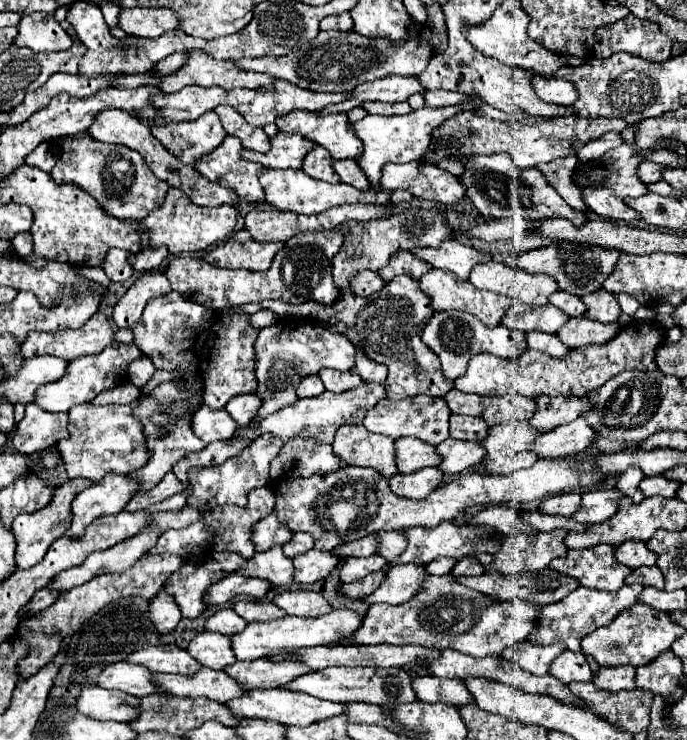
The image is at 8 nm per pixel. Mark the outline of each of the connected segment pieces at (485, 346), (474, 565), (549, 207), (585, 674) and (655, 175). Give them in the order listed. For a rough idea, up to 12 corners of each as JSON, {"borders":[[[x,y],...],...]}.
{"borders":[[[437,311],[423,341],[457,379],[477,353],[515,359],[525,333],[483,325],[465,311]],[[475,557],[459,559],[453,575],[469,577],[485,573]],[[479,155],[459,177],[475,209],[499,219],[565,217],[583,225],[539,169]],[[561,653],[549,673],[563,683],[591,681],[583,653]],[[645,161],[637,175],[643,183],[655,183],[663,177],[667,165]]]}

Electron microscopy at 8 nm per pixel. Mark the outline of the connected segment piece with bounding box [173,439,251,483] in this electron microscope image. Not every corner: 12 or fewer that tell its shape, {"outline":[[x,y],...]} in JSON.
{"outline":[[247,439],[209,443],[173,467],[181,483],[189,469],[221,465],[249,447]]}

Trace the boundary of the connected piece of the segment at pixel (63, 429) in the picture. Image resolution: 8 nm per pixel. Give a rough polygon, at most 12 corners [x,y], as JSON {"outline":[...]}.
{"outline":[[29,403],[11,443],[31,455],[67,437],[67,413]]}

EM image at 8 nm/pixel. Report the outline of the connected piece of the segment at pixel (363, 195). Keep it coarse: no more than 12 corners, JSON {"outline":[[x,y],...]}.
{"outline":[[263,169],[265,203],[323,213],[343,203],[389,203],[389,191],[359,191],[299,171]]}

